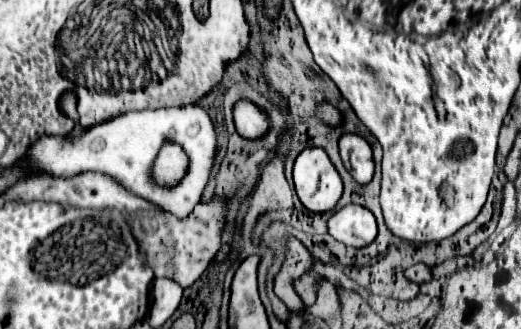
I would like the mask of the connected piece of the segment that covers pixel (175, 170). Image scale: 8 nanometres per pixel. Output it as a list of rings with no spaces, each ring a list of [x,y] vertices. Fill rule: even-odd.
[[[169,142],[161,148],[161,152],[155,160],[153,176],[157,182],[171,186],[181,180],[181,176],[185,174],[185,168],[187,168],[187,156],[185,156],[183,148]]]

